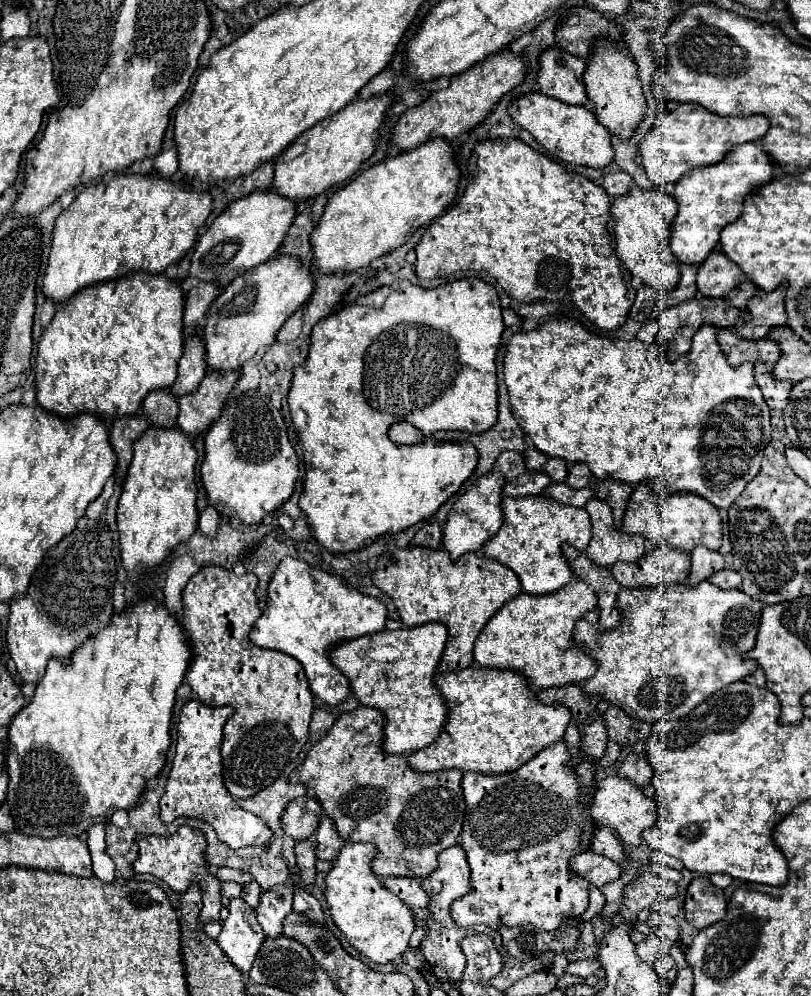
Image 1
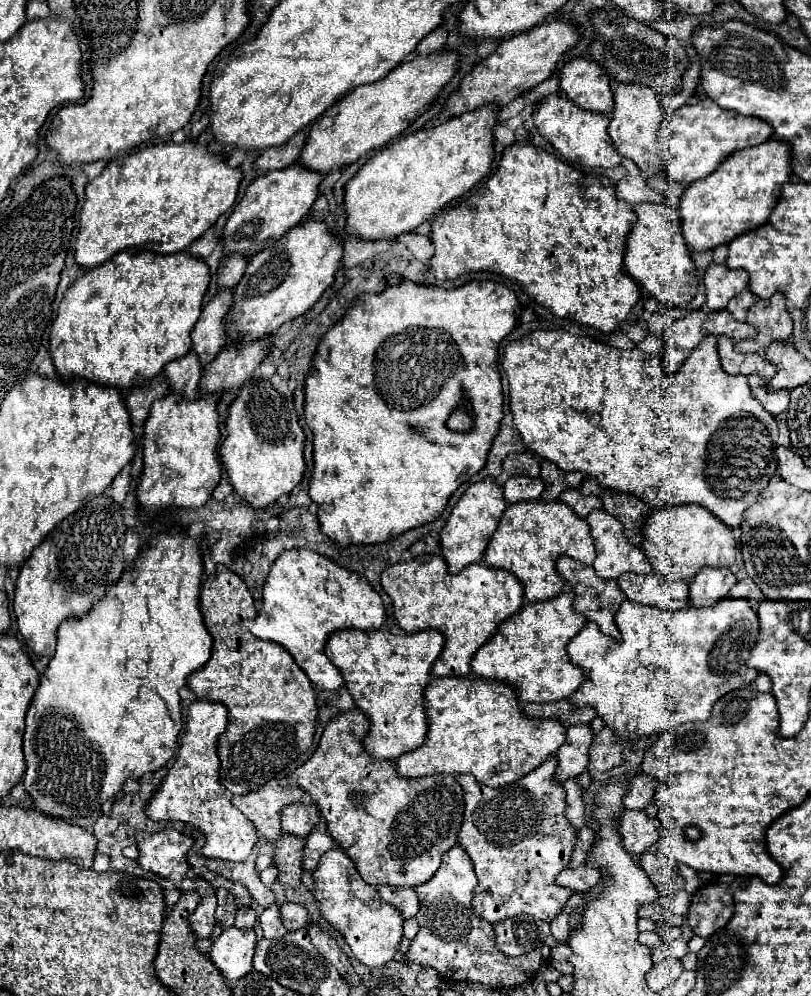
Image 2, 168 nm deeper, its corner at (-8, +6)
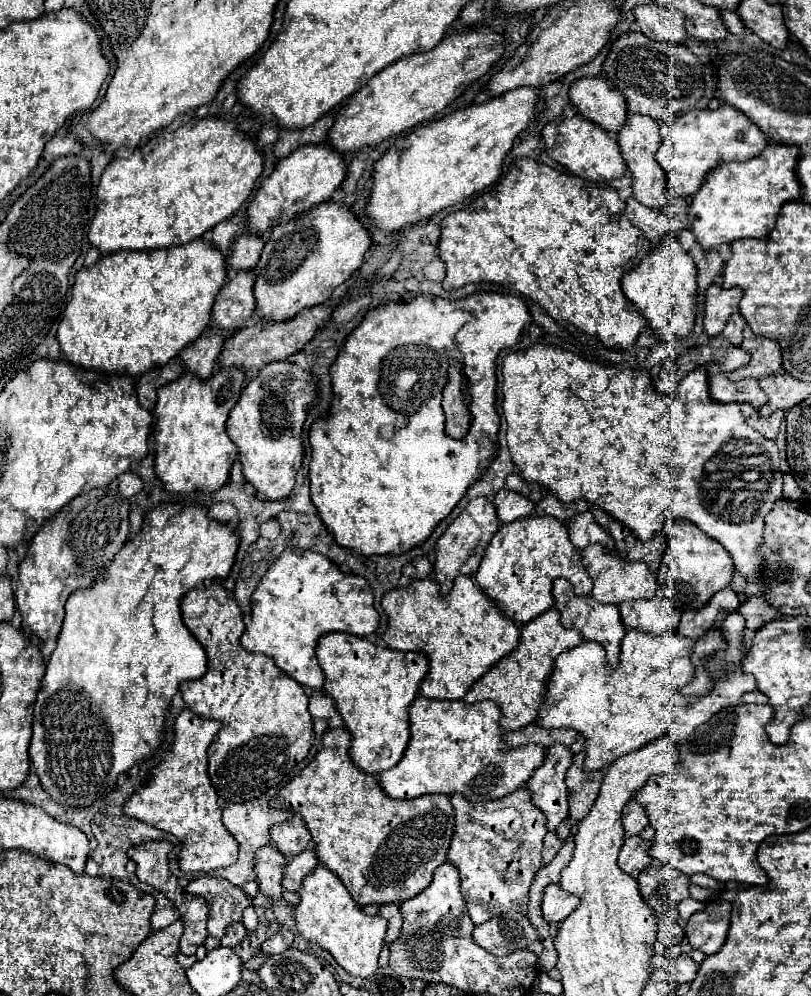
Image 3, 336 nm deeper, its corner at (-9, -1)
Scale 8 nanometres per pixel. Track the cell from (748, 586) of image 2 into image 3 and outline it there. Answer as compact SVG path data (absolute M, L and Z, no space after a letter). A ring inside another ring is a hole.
M750 596L744 604L740 604L738 612L742 612L742 616L746 618L748 630L758 630L766 622L780 618L780 612L772 604L768 604L766 600L762 600L760 596Z

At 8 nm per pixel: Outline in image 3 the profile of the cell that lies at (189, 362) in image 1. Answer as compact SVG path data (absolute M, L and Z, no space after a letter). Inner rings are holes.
M238 272L228 284L224 284L214 300L210 326L224 328L230 334L238 332L248 322L256 306L252 286L252 272Z

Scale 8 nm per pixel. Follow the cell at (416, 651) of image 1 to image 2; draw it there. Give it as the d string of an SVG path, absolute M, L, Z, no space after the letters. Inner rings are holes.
M343 629L329 635L325 645L325 655L341 671L345 687L355 701L355 707L361 709L371 721L371 729L363 739L363 747L371 757L395 761L399 755L417 749L425 741L427 719L425 719L425 707L423 707L423 689L429 683L431 665L441 653L441 649L443 649L443 635L437 631L391 635L389 631L381 631L381 629L379 631Z

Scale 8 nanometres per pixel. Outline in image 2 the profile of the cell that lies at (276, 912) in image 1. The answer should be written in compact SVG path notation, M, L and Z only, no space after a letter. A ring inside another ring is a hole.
M269 905L261 915L259 915L259 921L261 921L261 929L263 929L263 935L267 939L275 939L275 937L283 937L287 933L287 929L281 925L281 919L279 919L279 905Z

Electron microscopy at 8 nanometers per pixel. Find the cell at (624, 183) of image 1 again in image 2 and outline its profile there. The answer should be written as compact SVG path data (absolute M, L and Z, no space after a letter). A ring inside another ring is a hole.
M627 175L617 183L617 199L637 205L637 203L663 203L663 197L655 193L651 187L647 187L645 179L641 175L633 177Z

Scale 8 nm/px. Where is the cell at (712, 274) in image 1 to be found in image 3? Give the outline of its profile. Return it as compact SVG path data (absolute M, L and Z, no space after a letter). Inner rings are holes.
M712 284L706 290L706 312L704 312L704 330L710 336L718 336L728 318L738 310L738 302L742 298L740 288L722 288L718 284Z

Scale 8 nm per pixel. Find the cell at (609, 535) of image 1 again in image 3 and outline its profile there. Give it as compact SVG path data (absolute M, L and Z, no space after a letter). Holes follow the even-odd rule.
M590 544L590 548L584 550L584 564L594 580L592 596L602 604L620 604L624 600L636 600L636 598L652 598L656 594L656 576L654 572L642 564L642 562L628 562L618 556L614 550L606 550L602 544Z

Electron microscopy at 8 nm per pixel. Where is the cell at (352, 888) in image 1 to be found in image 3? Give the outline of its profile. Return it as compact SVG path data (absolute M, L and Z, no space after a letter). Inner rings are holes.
M322 864L306 876L298 894L300 902L296 906L296 924L302 938L326 948L348 974L358 978L372 976L378 970L378 956L384 946L388 922L382 916L364 914L350 892L342 886L340 878Z

